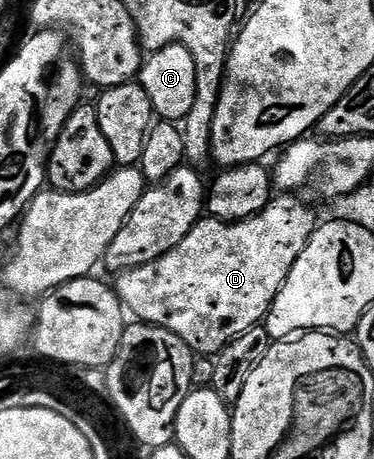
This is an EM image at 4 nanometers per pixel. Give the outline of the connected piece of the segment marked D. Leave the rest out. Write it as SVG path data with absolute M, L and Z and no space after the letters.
M279 193L272 198L265 209L261 209L261 213L257 213L248 219L242 219L236 223L226 223L224 219L213 219L210 217L200 218L189 234L185 237L185 241L181 241L181 245L177 245L169 253L165 253L161 257L157 257L157 261L149 261L149 265L141 265L132 271L124 271L118 276L119 279L113 283L113 290L119 296L119 302L123 304L128 312L135 314L134 318L140 323L151 323L155 327L163 327L169 333L173 333L177 337L181 337L181 341L185 341L185 345L196 356L214 357L229 341L233 341L241 333L245 333L249 329L260 326L266 320L268 313L271 311L273 301L277 297L277 293L285 285L285 281L289 277L289 273L293 269L293 265L297 261L297 257L301 257L301 253L305 249L305 245L309 245L309 241L313 237L317 226L317 218L307 207L308 204L302 198L296 197L290 193Z

